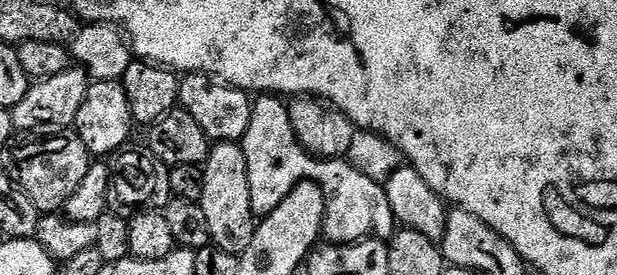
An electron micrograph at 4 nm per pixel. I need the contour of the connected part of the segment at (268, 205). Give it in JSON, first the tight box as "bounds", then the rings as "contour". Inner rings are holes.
{"bounds":[242,95,398,245],"contour":[[[260,95],[255,98],[250,115],[250,127],[246,130],[242,144],[250,175],[250,201],[257,218],[262,219],[267,213],[274,211],[274,207],[278,207],[278,203],[282,203],[282,199],[290,195],[290,191],[299,181],[317,181],[328,199],[323,236],[331,244],[352,245],[355,241],[363,241],[371,237],[388,239],[397,232],[398,222],[390,207],[390,199],[386,195],[384,185],[370,179],[362,171],[356,170],[347,160],[321,159],[312,156],[296,137],[294,123],[290,121],[290,111],[283,96]]]}

